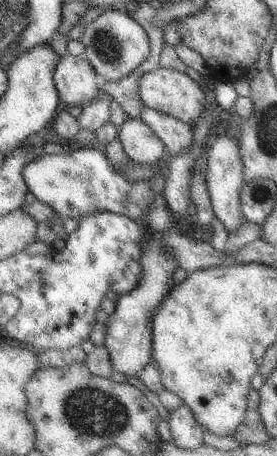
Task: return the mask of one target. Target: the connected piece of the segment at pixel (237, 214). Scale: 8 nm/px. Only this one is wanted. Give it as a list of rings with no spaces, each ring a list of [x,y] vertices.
[[[214,135],[211,149],[207,154],[206,180],[214,216],[223,222],[223,226],[229,234],[239,232],[239,226],[243,226],[247,222],[241,211],[242,198],[240,195],[245,182],[243,174],[244,167],[240,158],[238,142],[229,136]]]

